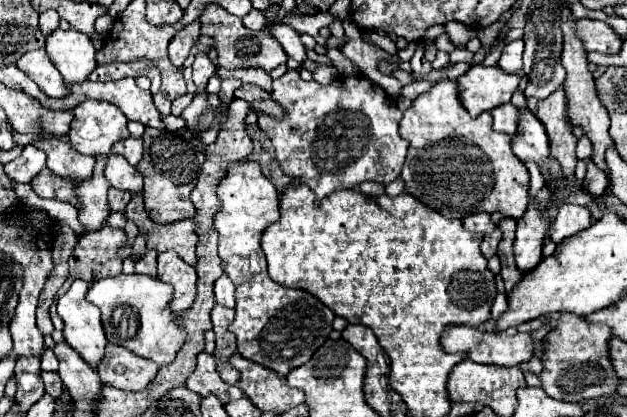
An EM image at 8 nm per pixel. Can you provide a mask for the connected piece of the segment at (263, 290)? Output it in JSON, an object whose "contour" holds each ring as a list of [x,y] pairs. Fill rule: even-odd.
{"contour":[[[233,163],[227,177],[217,187],[221,209],[215,215],[219,231],[219,257],[223,273],[235,285],[235,321],[229,331],[237,337],[237,351],[253,363],[259,363],[279,377],[301,367],[327,341],[335,313],[317,297],[301,289],[287,289],[273,283],[267,275],[267,261],[259,245],[269,223],[279,221],[279,193],[261,173],[257,163]]]}

